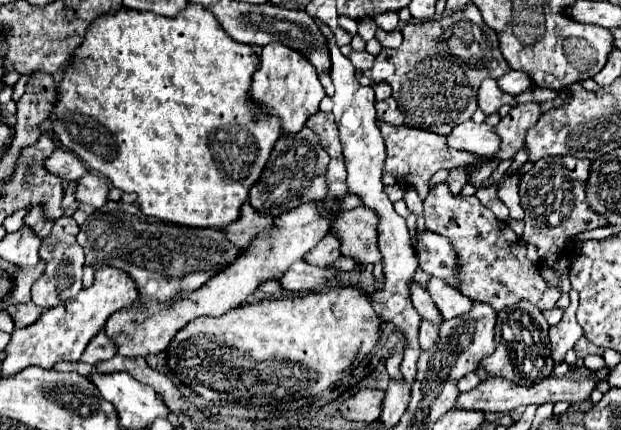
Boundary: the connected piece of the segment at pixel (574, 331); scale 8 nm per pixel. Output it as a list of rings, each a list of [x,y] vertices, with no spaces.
[[[575,290],[569,292],[570,305],[566,308],[566,313],[562,321],[554,327],[550,327],[550,349],[554,363],[562,363],[566,351],[574,347],[574,343],[582,337],[582,327],[576,323],[576,311],[579,305],[579,295]]]

